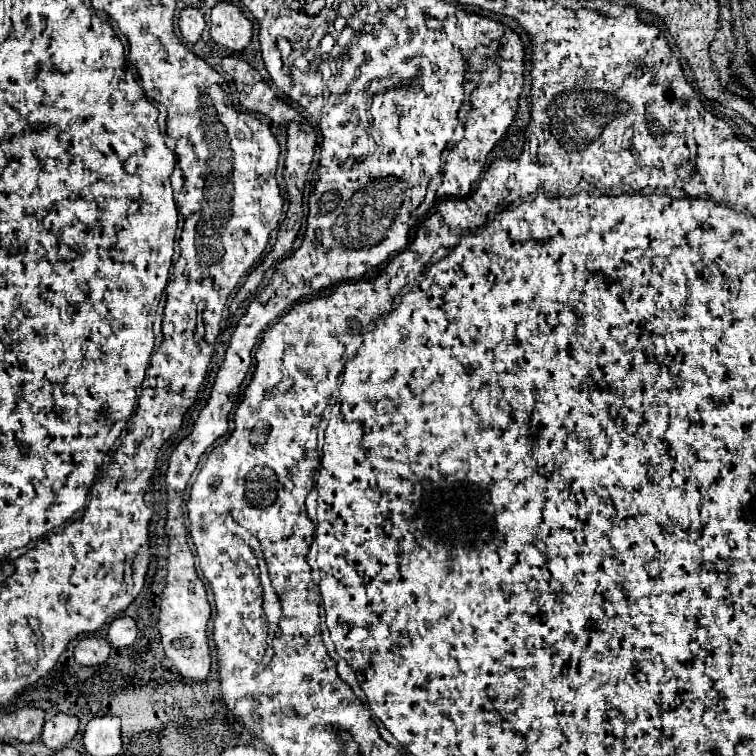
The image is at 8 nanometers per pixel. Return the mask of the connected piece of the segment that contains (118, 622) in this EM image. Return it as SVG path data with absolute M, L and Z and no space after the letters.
M120 615L110 623L106 635L114 649L124 649L136 639L136 621L128 615Z

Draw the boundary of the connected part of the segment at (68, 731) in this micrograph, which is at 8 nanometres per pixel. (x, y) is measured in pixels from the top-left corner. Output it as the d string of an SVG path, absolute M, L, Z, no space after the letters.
M58 713L54 717L50 717L44 723L44 731L42 731L42 743L52 749L58 751L62 749L68 741L74 739L74 735L80 729L80 719L76 715L66 715L66 713Z

